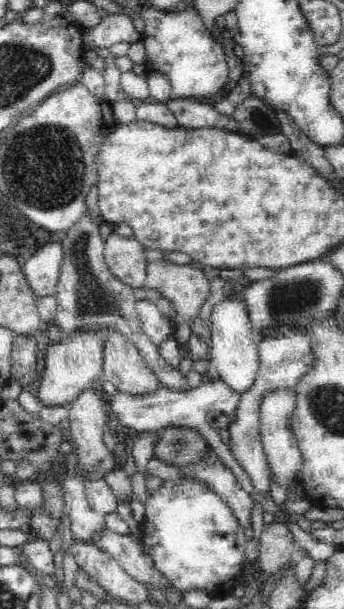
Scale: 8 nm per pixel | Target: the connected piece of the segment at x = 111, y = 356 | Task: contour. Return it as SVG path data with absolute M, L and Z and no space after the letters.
M109 332L103 352L103 376L116 390L131 395L147 395L160 386L158 377L147 366L138 349L119 332Z

